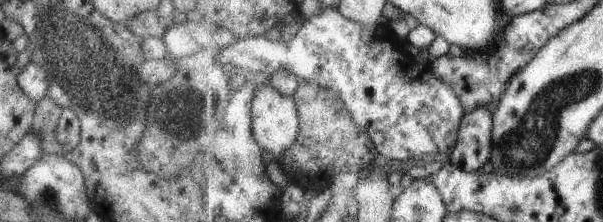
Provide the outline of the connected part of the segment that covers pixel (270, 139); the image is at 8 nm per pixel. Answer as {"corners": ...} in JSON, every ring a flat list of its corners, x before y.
{"corners":[[270,81,258,87,253,101,253,132,256,141,278,159,282,157,299,137,300,118,295,97,282,95]]}

